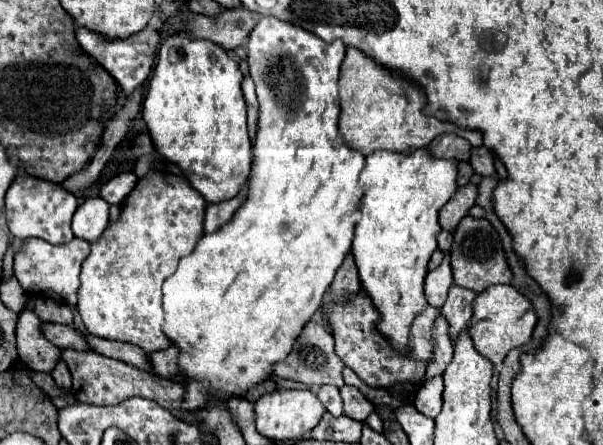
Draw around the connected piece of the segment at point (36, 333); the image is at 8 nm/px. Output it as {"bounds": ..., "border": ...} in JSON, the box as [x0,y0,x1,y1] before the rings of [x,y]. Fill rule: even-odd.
{"bounds":[17,311,61,371],"border":[[[23,311],[17,323],[17,351],[23,365],[33,371],[53,371],[61,349],[43,337],[41,319],[33,311]]]}

